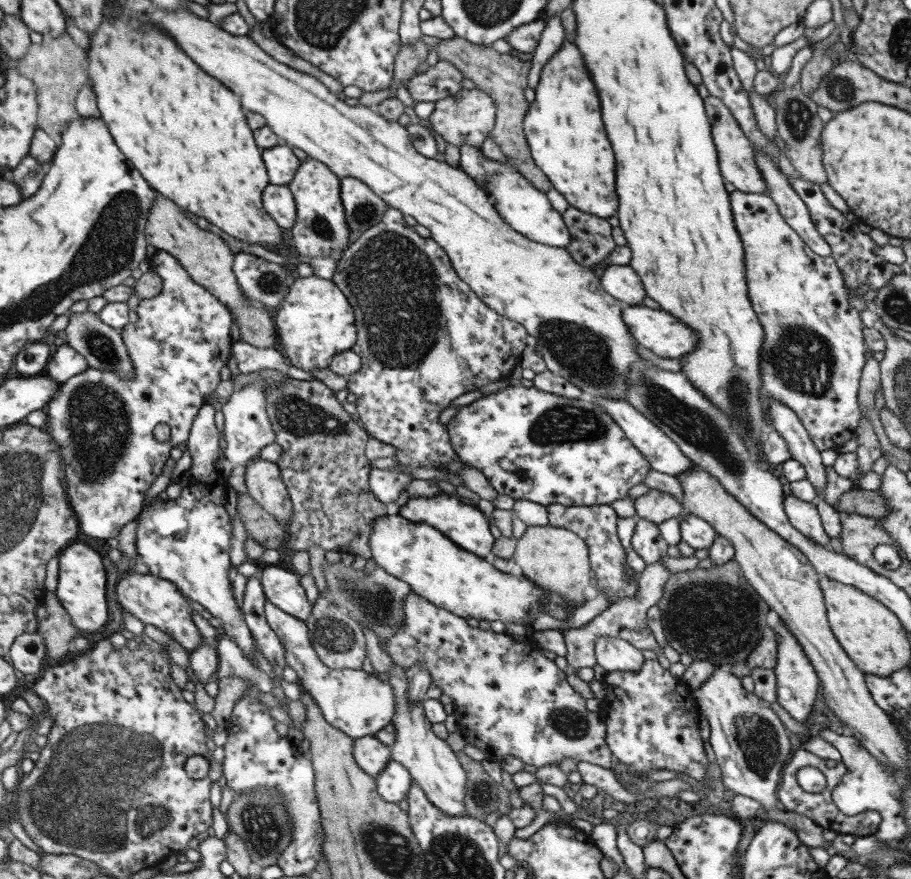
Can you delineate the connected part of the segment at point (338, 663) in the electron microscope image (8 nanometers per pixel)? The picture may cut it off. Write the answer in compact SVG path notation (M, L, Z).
M323 594L317 596L312 605L311 615L304 621L304 624L311 649L323 665L338 670L342 668L361 669L366 651L365 638L361 633L360 625L345 612L335 607L327 598L324 598Z

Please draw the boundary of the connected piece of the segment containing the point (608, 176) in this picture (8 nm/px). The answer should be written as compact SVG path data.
M565 39L542 66L534 96L523 118L522 130L535 166L573 208L604 219L615 216L616 161L601 124L594 82L573 41Z

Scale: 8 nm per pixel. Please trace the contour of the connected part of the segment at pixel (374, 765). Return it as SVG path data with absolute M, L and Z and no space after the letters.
M374 735L355 739L352 744L352 755L357 766L373 778L385 766L389 754L386 745L381 744Z

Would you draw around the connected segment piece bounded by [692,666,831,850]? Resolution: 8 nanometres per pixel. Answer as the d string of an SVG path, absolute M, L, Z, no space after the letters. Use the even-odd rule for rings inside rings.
M715 666L712 675L692 690L695 707L709 726L708 742L714 752L714 759L720 768L720 779L727 790L748 796L760 802L769 822L783 822L795 831L797 838L807 847L824 847L831 850L830 842L821 837L822 828L803 815L789 814L778 810L775 788L784 763L789 756L787 730L781 720L768 707L768 703L746 692L739 679L720 666Z

